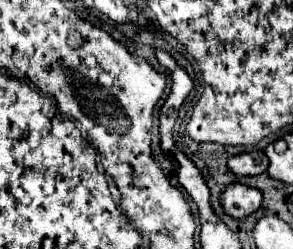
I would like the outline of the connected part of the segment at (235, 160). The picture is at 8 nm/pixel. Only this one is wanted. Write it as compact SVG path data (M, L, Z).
M251 151L235 155L227 161L227 167L237 177L253 177L267 171L267 157L263 157L263 151Z

